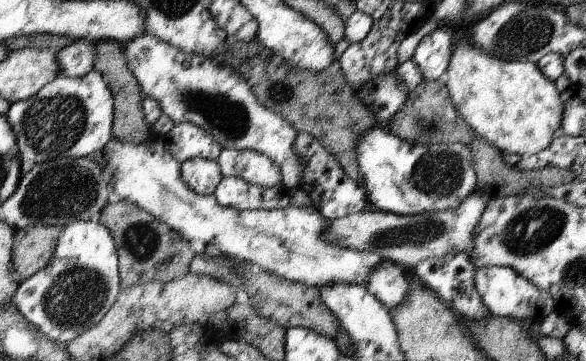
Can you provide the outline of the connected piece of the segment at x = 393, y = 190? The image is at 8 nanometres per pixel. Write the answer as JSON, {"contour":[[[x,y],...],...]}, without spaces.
{"contour":[[[374,124],[374,128],[366,130],[356,144],[356,162],[358,170],[364,178],[364,188],[367,200],[369,200],[378,210],[392,212],[393,214],[422,214],[422,212],[442,212],[448,208],[460,206],[464,198],[474,194],[478,189],[476,182],[476,172],[472,166],[474,154],[472,148],[466,144],[436,144],[430,146],[420,146],[400,139],[398,136],[386,132],[380,128],[380,124]]]}

